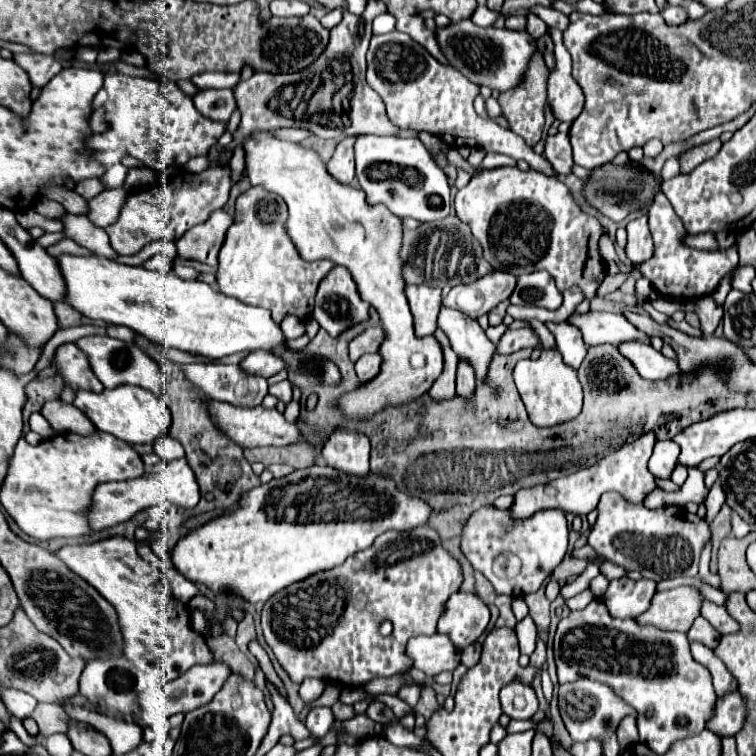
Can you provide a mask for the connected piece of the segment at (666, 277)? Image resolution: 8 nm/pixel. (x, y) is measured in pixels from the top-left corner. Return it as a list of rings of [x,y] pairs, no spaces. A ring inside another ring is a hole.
[[[657,192],[653,206],[649,208],[649,230],[655,242],[655,254],[647,262],[639,264],[639,270],[665,298],[687,302],[691,298],[709,296],[717,288],[719,280],[737,266],[739,256],[735,246],[729,250],[693,250],[683,246],[681,238],[685,236],[685,228],[663,192]]]

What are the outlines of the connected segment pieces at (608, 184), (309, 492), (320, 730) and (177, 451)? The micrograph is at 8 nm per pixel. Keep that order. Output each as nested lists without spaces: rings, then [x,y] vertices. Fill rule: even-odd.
[[[605,164],[601,168],[595,168],[591,172],[591,178],[585,184],[585,198],[597,208],[601,210],[607,218],[621,222],[623,218],[627,218],[629,212],[633,210],[641,210],[643,206],[647,206],[647,202],[653,198],[655,192],[655,182],[657,178],[653,174],[647,174],[635,166],[623,164],[623,166],[613,166],[613,164]]]
[[[315,464],[253,488],[239,500],[237,510],[191,530],[177,542],[173,564],[187,580],[203,582],[217,594],[231,590],[259,602],[313,572],[341,566],[355,552],[369,548],[381,532],[413,530],[429,518],[431,506],[399,492],[387,474],[369,472],[361,478]]]
[[[311,708],[311,712],[307,714],[307,720],[305,720],[305,726],[309,728],[309,732],[315,738],[323,738],[331,730],[333,722],[335,722],[335,718],[333,718],[331,708]]]
[[[169,434],[161,436],[161,438],[155,442],[155,452],[161,456],[161,460],[163,460],[163,462],[170,462],[185,456],[181,442],[179,442],[179,440],[175,440],[175,438],[173,438],[173,436],[169,436]]]

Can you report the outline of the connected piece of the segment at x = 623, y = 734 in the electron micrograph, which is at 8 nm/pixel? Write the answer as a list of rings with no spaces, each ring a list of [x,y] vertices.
[[[625,716],[625,718],[621,720],[619,730],[617,730],[617,736],[619,736],[619,744],[621,744],[621,746],[629,746],[629,744],[637,744],[637,742],[639,742],[635,716]]]

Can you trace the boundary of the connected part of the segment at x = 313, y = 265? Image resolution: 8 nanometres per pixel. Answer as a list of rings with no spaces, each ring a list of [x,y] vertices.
[[[261,186],[249,188],[237,198],[235,208],[235,222],[231,224],[225,244],[219,252],[219,292],[245,304],[271,310],[277,324],[281,324],[287,314],[295,314],[299,320],[307,322],[313,314],[317,284],[329,274],[331,268],[335,268],[335,264],[331,260],[301,260],[295,244],[285,232],[285,220],[289,214],[281,196],[271,194]]]

